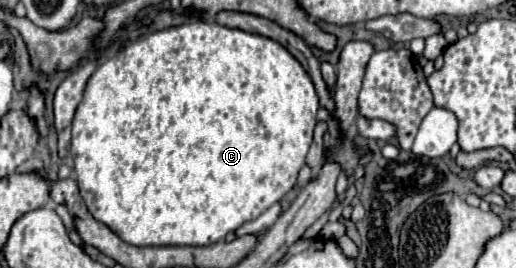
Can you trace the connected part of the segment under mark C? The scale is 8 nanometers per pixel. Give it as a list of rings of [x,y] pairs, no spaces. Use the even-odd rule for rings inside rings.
[[[186,21],[162,31],[146,33],[146,37],[128,43],[116,53],[116,57],[98,65],[86,83],[84,99],[80,101],[74,121],[72,121],[72,157],[78,175],[80,195],[88,211],[108,225],[120,239],[136,247],[148,245],[212,245],[226,237],[226,233],[236,231],[242,223],[256,219],[272,203],[280,201],[298,179],[298,173],[306,161],[308,147],[312,143],[312,133],[316,127],[316,113],[320,107],[320,97],[314,83],[300,61],[278,41],[264,35],[228,29],[220,23],[206,21]]]

